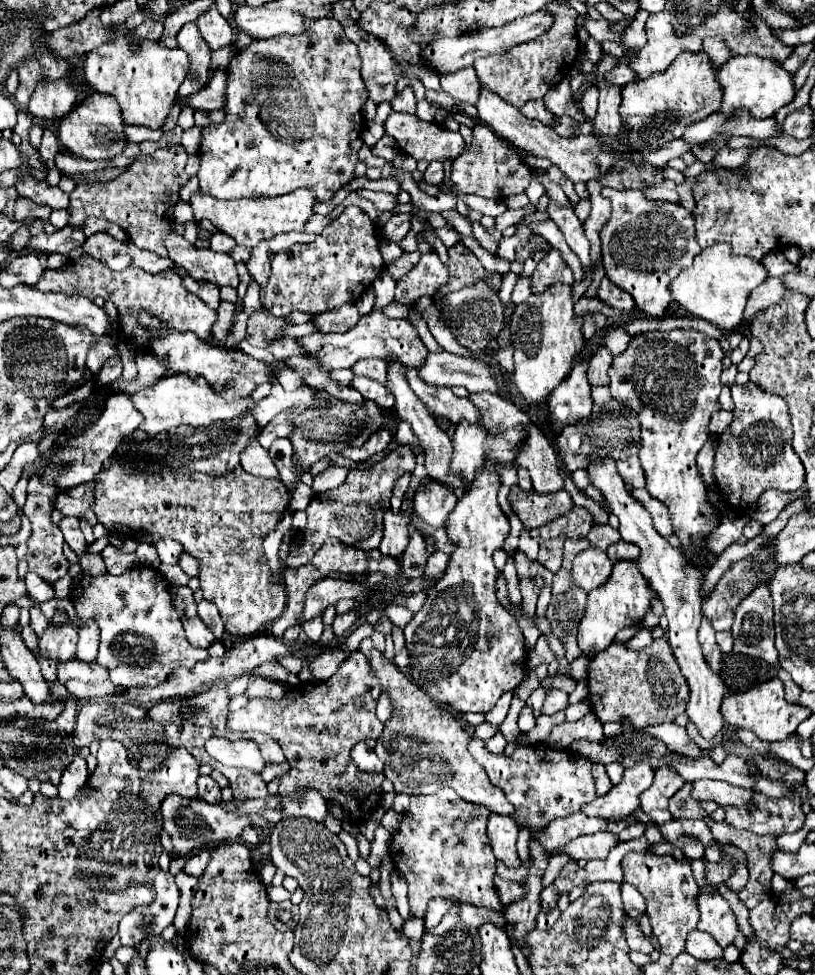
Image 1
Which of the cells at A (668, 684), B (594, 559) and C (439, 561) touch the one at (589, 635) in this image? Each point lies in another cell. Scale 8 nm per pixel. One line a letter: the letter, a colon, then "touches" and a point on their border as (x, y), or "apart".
A: touches (603, 649)
B: touches (605, 579)
C: apart

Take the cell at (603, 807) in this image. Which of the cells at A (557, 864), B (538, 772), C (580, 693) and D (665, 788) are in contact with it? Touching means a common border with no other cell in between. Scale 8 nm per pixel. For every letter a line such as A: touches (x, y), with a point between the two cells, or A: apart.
A: apart
B: touches (587, 803)
C: apart
D: touches (647, 788)

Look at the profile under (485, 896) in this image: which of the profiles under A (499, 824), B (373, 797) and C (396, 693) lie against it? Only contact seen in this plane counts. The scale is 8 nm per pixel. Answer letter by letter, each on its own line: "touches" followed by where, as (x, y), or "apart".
A: touches (488, 838)
B: apart
C: touches (472, 802)

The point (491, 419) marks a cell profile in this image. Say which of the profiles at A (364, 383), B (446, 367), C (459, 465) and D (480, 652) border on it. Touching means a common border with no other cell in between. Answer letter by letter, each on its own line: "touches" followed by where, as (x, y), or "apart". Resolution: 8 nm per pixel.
A: apart
B: touches (483, 391)
C: touches (485, 428)
D: touches (508, 428)

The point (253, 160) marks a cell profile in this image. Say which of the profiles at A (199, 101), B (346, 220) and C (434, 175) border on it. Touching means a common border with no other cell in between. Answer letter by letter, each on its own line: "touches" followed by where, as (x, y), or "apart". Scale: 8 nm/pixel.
A: touches (224, 88)
B: apart
C: apart

